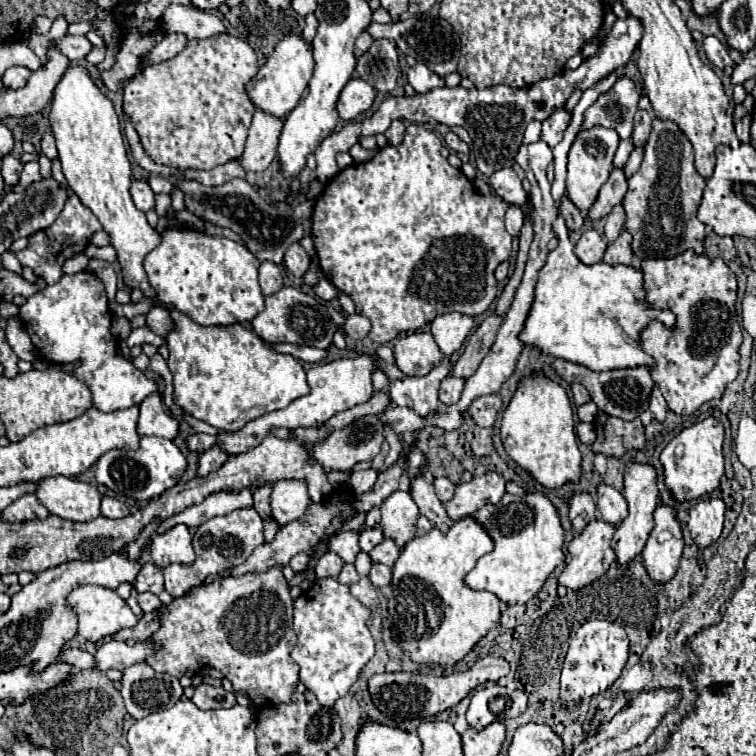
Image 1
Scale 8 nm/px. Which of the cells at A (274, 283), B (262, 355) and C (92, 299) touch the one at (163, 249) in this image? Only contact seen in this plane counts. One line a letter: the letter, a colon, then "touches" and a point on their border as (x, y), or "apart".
A: touches (258, 280)
B: touches (202, 324)
C: apart

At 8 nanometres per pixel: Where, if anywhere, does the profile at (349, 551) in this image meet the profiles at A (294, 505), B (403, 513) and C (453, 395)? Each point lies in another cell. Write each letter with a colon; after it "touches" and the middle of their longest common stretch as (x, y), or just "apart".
A: apart
B: apart
C: apart

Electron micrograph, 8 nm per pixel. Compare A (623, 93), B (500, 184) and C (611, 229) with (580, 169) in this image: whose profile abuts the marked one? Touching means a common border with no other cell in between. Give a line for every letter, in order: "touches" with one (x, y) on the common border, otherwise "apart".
A: touches (603, 126)
B: apart
C: apart

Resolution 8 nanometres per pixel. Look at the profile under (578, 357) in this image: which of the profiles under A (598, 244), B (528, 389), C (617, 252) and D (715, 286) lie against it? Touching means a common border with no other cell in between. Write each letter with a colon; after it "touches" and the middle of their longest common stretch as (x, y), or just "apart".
A: touches (581, 260)
B: apart
C: touches (616, 264)
D: touches (653, 319)

